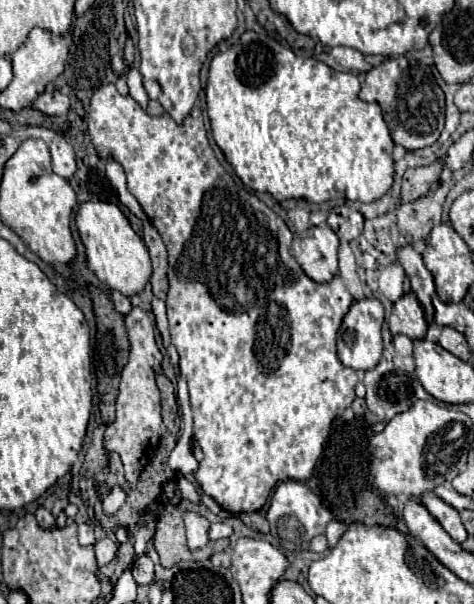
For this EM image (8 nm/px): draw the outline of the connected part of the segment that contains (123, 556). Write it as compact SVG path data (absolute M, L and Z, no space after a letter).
M130 537L130 541L128 541L126 545L120 545L120 547L118 547L116 557L118 557L118 565L116 565L116 571L114 571L114 573L116 573L116 575L122 575L122 571L130 567L132 557L134 557L134 551L132 551L132 537Z

